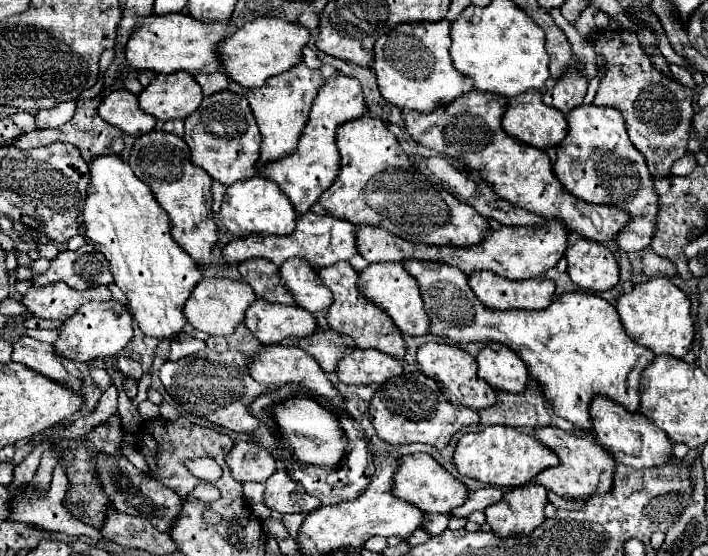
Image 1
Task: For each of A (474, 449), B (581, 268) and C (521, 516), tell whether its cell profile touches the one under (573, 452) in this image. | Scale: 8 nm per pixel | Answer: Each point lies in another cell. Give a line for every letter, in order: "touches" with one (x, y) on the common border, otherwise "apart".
A: touches (552, 450)
B: apart
C: touches (541, 484)

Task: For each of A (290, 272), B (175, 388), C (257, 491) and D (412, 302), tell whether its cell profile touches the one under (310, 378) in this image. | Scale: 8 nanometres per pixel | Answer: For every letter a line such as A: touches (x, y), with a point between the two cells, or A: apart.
A: apart
B: touches (253, 376)
C: apart
D: apart

